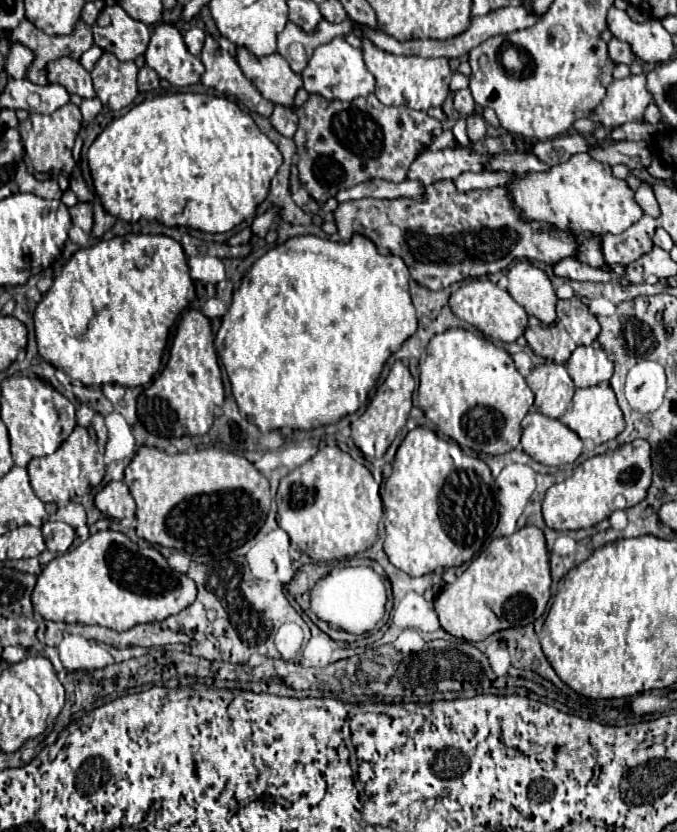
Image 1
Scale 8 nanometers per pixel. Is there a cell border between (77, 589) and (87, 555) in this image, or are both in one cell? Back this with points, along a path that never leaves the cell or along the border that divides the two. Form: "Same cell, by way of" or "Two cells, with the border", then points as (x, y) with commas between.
Same cell, by way of (85, 574)

